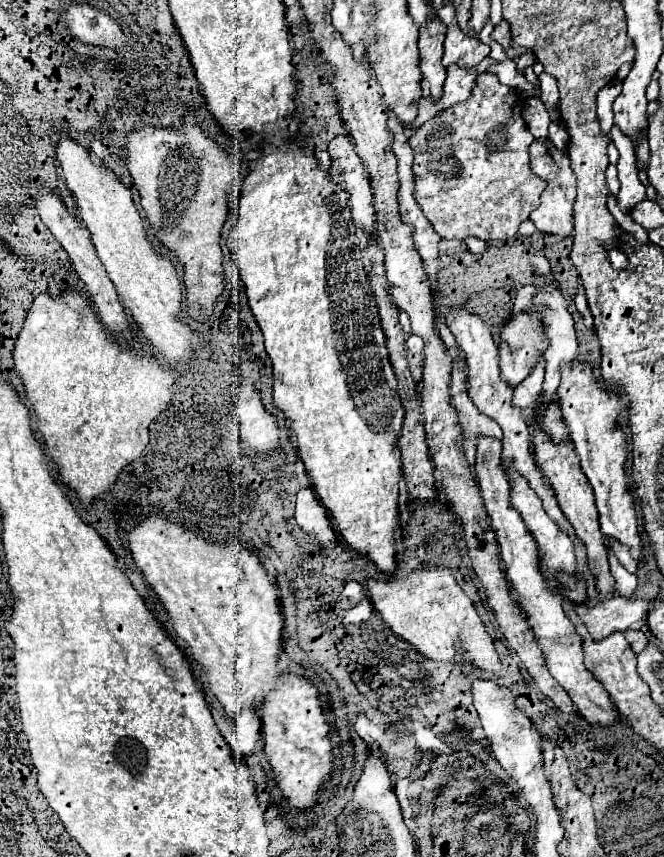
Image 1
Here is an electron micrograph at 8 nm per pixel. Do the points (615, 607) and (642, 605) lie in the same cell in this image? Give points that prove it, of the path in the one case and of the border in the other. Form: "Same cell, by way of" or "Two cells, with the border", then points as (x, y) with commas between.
Same cell, by way of (629, 610)

